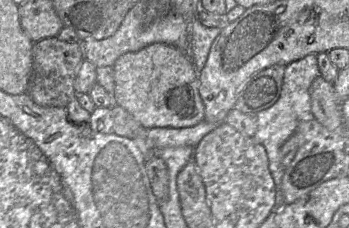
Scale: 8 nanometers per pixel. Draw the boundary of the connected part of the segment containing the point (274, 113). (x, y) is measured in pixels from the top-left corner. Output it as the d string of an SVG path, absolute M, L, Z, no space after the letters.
M308 54L286 65L282 89L278 100L268 109L262 110L254 115L257 122L257 131L253 139L263 145L266 150L269 170L276 186L276 208L287 205L281 200L279 190L286 169L281 163L280 148L283 143L295 133L301 121L313 118L311 113L310 86L315 78L320 75L317 54Z

